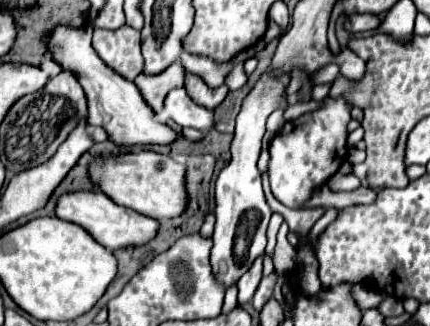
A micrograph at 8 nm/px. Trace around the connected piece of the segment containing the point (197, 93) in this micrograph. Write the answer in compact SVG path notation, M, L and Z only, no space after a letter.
M192 73L186 75L184 89L188 91L188 95L198 105L202 105L206 109L216 109L224 101L224 97L228 93L228 87L226 85L222 85L222 87L208 87L206 81L200 75L192 75Z

